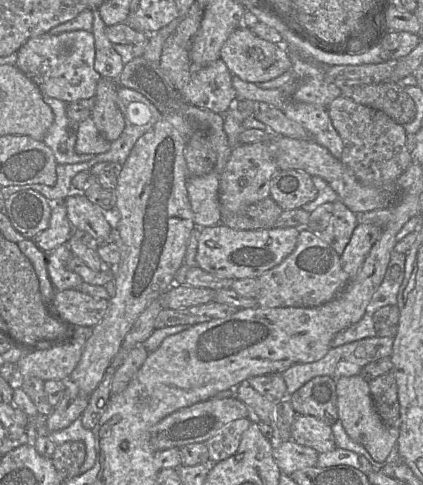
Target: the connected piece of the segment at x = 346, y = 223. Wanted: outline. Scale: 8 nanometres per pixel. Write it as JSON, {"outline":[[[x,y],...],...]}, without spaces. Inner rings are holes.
{"outline":[[[338,198],[333,203],[333,214],[328,226],[317,235],[341,256],[357,225],[357,214]]]}

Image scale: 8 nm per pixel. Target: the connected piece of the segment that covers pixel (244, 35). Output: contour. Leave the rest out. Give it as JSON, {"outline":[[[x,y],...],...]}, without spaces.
{"outline":[[[240,25],[223,44],[220,58],[226,63],[233,75],[240,79],[261,83],[274,79],[292,67],[291,59],[286,50],[255,35],[249,27]]]}

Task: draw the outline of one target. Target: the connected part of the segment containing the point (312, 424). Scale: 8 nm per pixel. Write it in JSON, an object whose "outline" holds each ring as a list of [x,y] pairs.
{"outline":[[[297,415],[291,427],[291,439],[318,453],[328,452],[337,447],[331,426],[311,415]]]}

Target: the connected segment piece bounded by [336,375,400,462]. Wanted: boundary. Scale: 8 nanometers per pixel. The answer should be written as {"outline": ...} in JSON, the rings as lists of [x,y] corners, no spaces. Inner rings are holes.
{"outline":[[[361,375],[340,377],[336,380],[336,391],[338,417],[348,436],[361,444],[374,460],[385,461],[392,448],[398,444],[400,428],[388,426],[379,416],[372,400],[369,381]]]}

